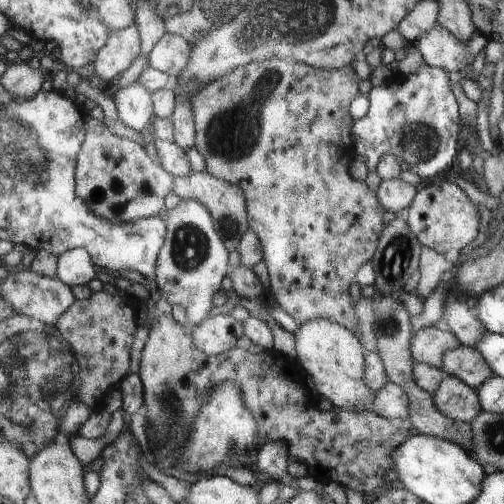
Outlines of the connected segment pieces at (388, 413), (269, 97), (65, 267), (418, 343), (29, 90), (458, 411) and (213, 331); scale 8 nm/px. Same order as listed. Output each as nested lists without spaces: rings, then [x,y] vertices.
[[[388,381],[380,392],[372,395],[370,410],[393,422],[406,420],[410,416],[408,394],[397,384]]]
[[[272,60],[264,62],[250,62],[249,65],[236,69],[232,74],[226,74],[226,78],[218,78],[210,86],[206,86],[196,98],[194,98],[194,112],[197,115],[197,150],[206,160],[206,170],[218,178],[234,183],[244,191],[245,202],[249,216],[249,230],[252,230],[262,246],[263,261],[268,270],[271,295],[281,308],[282,312],[289,314],[296,322],[313,321],[314,318],[325,318],[326,320],[338,323],[357,335],[360,329],[360,319],[357,317],[358,302],[354,302],[354,282],[358,268],[370,263],[374,258],[376,246],[380,240],[380,232],[387,223],[384,221],[386,208],[382,206],[381,200],[374,190],[368,187],[358,174],[354,174],[354,158],[358,158],[357,142],[353,138],[352,118],[348,114],[350,100],[358,94],[358,76],[354,74],[352,65],[344,69],[324,69],[306,64],[292,64],[290,60]]]
[[[77,248],[59,256],[60,278],[70,286],[86,286],[98,278],[100,270],[86,248]]]
[[[428,327],[412,334],[413,356],[417,363],[426,363],[434,368],[442,368],[444,352],[458,348],[461,343],[452,331],[442,331]]]
[[[29,62],[10,63],[2,84],[14,96],[30,99],[43,91],[46,76],[43,68],[32,68]]]
[[[446,376],[434,394],[434,403],[448,418],[462,422],[476,421],[481,413],[477,390],[454,376]]]
[[[231,314],[214,315],[202,326],[191,330],[198,348],[210,356],[220,356],[234,350],[238,340],[245,335],[244,324]]]

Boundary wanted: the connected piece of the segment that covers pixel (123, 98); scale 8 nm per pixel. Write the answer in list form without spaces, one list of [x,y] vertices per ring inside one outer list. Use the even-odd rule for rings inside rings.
[[[140,80],[113,93],[121,120],[130,128],[143,133],[155,118],[154,93]]]

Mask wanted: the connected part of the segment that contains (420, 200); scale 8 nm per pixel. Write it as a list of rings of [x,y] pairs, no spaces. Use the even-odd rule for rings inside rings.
[[[435,180],[428,186],[420,187],[405,214],[410,232],[416,236],[421,246],[445,253],[452,248],[460,251],[476,238],[478,214],[466,194],[452,182]]]

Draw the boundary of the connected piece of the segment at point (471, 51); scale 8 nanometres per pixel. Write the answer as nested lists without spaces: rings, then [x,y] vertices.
[[[436,23],[430,32],[418,38],[415,45],[428,66],[441,68],[447,73],[458,76],[461,70],[474,63],[488,41],[486,36],[478,32],[472,40],[462,42],[461,39],[450,34],[446,27]]]

